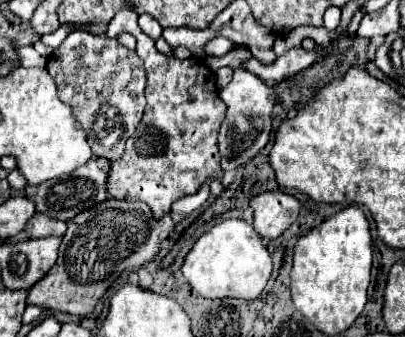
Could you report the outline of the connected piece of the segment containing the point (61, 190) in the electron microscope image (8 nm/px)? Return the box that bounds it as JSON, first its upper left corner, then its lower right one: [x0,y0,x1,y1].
[26,159,106,221]

